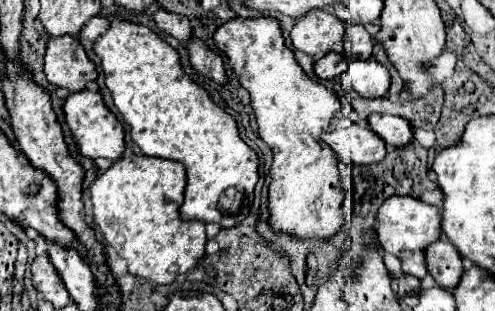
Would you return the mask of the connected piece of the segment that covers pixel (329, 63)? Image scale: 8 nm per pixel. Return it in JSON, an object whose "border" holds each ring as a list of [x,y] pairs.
{"border":[[[328,52],[314,64],[314,72],[322,80],[332,80],[332,78],[340,76],[346,68],[348,68],[348,58],[344,58],[344,54],[336,54],[336,52]]]}

